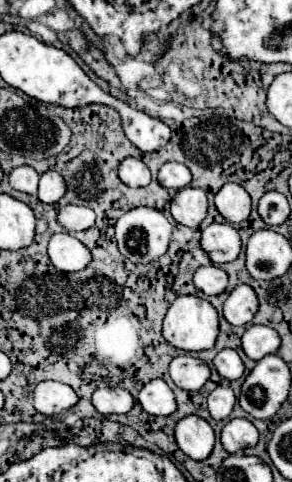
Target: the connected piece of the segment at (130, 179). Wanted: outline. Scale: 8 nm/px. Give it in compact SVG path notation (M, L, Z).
M127 157L121 167L119 167L119 177L125 185L129 187L145 187L149 185L151 181L151 173L149 173L149 167L141 161L141 159L135 159L135 157Z

